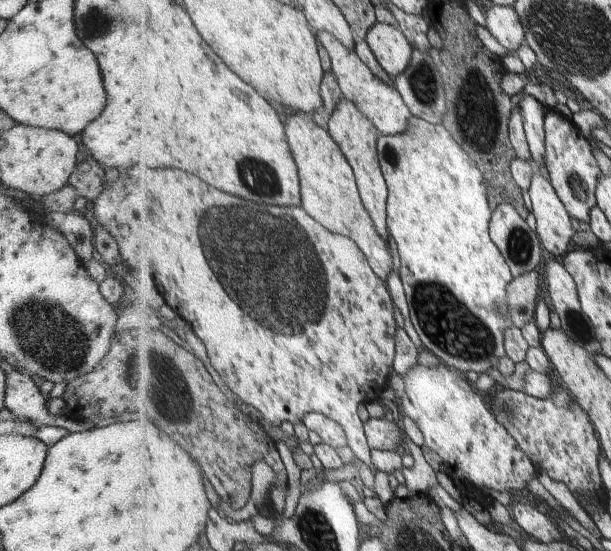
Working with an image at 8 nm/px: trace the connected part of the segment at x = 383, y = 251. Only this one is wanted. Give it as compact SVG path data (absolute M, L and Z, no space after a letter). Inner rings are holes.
M296 112L287 118L285 125L301 176L304 192L302 206L322 226L355 240L369 258L374 272L377 272L382 280L388 280L390 272L394 270L394 256L390 252L388 241L379 233L374 220L368 214L353 166L346 158L345 152L342 152L334 137L324 128L320 128L308 113Z

